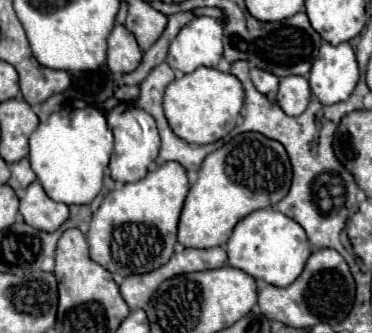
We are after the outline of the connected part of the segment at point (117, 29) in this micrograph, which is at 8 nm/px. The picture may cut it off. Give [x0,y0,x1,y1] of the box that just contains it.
[107,25,143,73]

